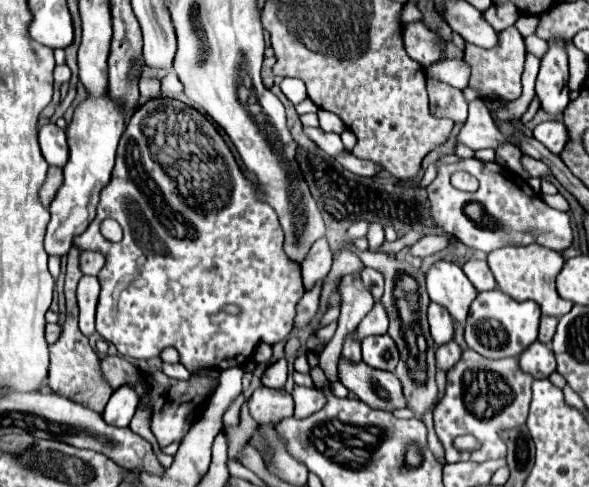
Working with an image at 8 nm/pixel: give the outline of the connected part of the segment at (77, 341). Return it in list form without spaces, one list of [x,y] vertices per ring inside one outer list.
[[[72,248],[68,252],[68,270],[66,270],[66,286],[64,286],[64,294],[66,294],[66,308],[68,308],[68,316],[66,322],[62,326],[62,334],[58,338],[58,342],[54,342],[50,346],[50,374],[48,374],[48,386],[54,394],[58,396],[66,396],[68,400],[74,400],[76,404],[82,404],[86,408],[92,408],[94,412],[102,414],[104,406],[108,402],[110,396],[110,386],[106,384],[106,380],[102,380],[102,372],[100,372],[100,358],[98,354],[90,348],[88,338],[80,332],[78,328],[78,304],[76,304],[76,284],[82,278],[82,272],[78,268],[78,258],[80,258],[80,250]]]

